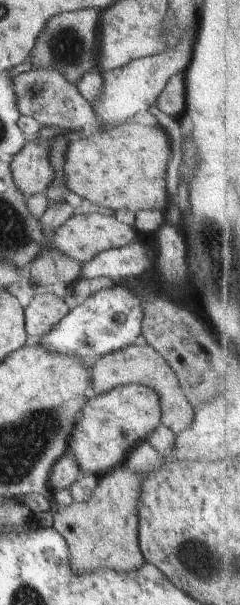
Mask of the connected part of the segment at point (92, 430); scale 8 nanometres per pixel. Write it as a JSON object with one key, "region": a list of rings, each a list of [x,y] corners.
{"region":[[[137,383],[118,386],[102,396],[92,395],[86,402],[84,416],[70,436],[67,451],[76,458],[82,474],[102,476],[123,464],[126,454],[138,442],[146,441],[160,425],[160,400],[150,386]]]}

